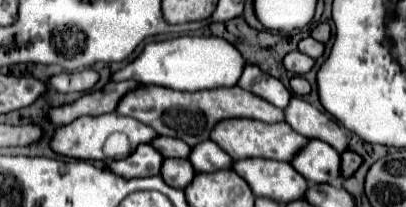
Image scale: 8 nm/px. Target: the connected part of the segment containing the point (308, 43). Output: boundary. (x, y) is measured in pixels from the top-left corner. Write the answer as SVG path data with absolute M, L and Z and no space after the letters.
M305 37L305 39L299 41L299 51L305 53L305 55L309 55L309 57L313 57L313 59L321 57L323 55L323 49L325 49L323 43L315 41L313 37Z

